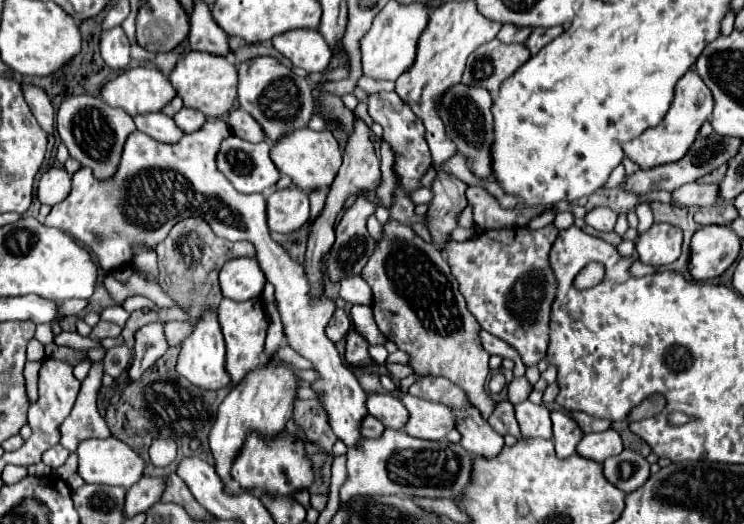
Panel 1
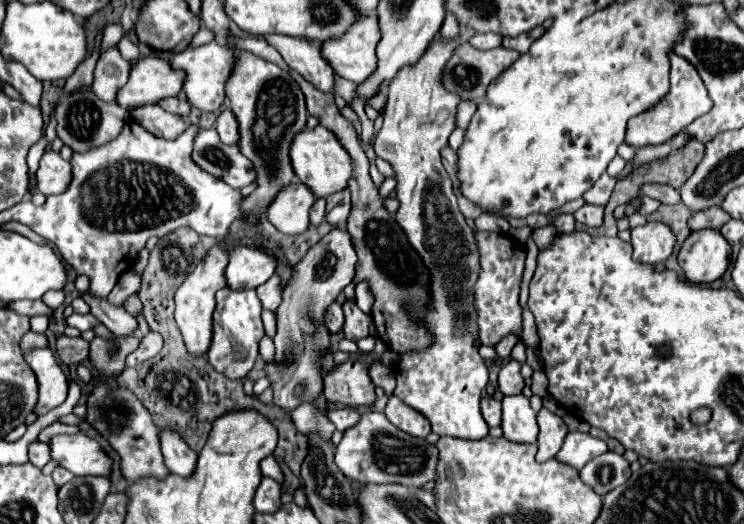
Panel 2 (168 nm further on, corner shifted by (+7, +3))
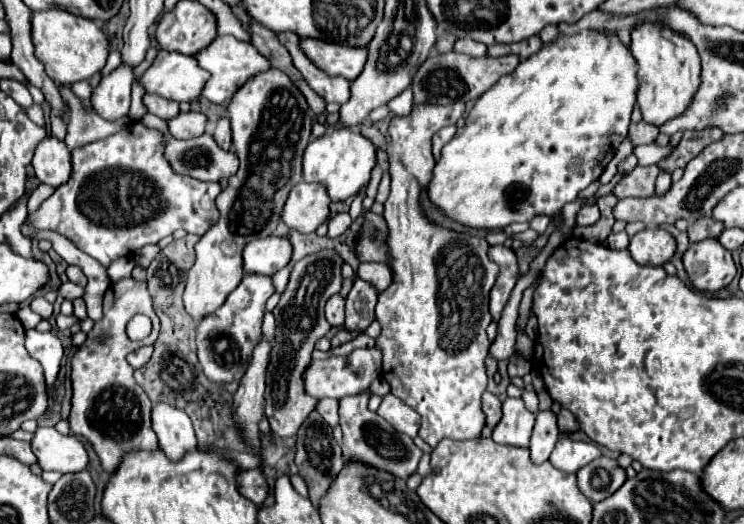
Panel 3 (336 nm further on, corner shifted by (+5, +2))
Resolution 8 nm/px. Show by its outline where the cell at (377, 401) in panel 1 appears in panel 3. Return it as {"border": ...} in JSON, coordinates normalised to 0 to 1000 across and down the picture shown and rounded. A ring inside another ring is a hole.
{"border":[[[478,666],[468,681],[446,681],[435,689],[419,689],[417,704],[411,704],[411,719],[406,723],[409,742],[414,754],[425,761],[446,758],[446,761],[460,761],[465,754],[478,754],[487,746],[495,746],[497,731],[508,723],[513,700],[513,674],[508,666]]]}

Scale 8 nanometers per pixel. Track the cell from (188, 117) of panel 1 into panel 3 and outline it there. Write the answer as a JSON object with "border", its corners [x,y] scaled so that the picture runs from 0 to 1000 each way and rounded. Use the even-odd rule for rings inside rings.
{"border":[[[194,177],[194,204],[199,208],[199,216],[207,216],[210,223],[226,231],[231,223],[239,219],[239,197],[237,193],[228,193],[228,189],[220,189],[215,181],[204,181],[204,177]]]}

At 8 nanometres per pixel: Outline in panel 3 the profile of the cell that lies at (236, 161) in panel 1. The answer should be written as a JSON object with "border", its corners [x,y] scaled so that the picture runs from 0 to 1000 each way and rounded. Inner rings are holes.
{"border":[[[196,216],[188,235],[194,235],[199,246],[212,246],[220,261],[220,300],[223,307],[228,307],[231,323],[242,334],[253,334],[269,345],[293,345],[293,342],[306,342],[309,334],[315,334],[320,326],[320,300],[312,288],[301,288],[298,281],[293,281],[293,273],[288,273],[285,258],[272,258],[272,261],[261,261],[253,269],[242,269],[228,261],[228,250],[223,246],[223,231],[218,231],[215,223],[207,223],[204,216]]]}

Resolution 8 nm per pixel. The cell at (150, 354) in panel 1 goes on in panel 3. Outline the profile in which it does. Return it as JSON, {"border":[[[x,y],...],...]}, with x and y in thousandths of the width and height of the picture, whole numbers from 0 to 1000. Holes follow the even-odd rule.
{"border":[[[89,536],[89,540],[83,540],[83,544],[78,548],[78,559],[81,559],[86,571],[94,571],[94,574],[97,574],[97,571],[113,563],[113,548],[108,548],[108,544],[97,540],[97,536]]]}

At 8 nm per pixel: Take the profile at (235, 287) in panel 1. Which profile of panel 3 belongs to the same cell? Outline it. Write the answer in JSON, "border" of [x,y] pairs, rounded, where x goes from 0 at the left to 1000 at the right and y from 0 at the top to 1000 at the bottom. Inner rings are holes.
{"border":[[[358,452],[347,460],[336,460],[331,468],[328,490],[328,517],[333,521],[352,521],[368,525],[374,513],[384,510],[392,487],[392,464],[387,452]]]}

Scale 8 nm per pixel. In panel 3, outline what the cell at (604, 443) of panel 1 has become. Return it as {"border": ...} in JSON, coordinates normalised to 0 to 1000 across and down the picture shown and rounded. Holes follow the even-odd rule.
{"border":[[[753,834],[737,880],[758,903],[774,903],[777,895],[782,895],[788,884],[798,880],[801,872],[806,872],[806,857],[801,849]]]}

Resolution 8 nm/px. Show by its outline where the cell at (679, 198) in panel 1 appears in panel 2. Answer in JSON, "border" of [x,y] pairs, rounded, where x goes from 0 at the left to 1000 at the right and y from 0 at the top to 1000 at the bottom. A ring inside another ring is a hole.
{"border":[[[866,351],[863,370],[890,385],[890,389],[911,389],[914,385],[914,366],[898,351]]]}

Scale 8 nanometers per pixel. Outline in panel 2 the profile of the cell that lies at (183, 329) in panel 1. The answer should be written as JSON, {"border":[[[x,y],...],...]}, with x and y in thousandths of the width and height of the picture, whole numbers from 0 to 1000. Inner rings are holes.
{"border":[[[207,630],[199,634],[199,641],[194,641],[194,649],[188,653],[185,668],[180,668],[177,676],[172,676],[169,698],[183,698],[183,695],[188,695],[194,687],[202,687],[204,679],[210,679],[215,672],[218,656],[220,656],[220,645],[212,634],[207,634]]]}

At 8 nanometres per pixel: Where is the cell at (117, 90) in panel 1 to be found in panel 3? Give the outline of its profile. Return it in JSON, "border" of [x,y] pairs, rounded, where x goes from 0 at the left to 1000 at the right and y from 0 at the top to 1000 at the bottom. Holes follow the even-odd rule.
{"border":[[[215,94],[204,128],[191,143],[188,155],[199,177],[210,177],[239,197],[258,197],[269,185],[272,162],[280,151],[282,139],[266,124],[263,109]]]}

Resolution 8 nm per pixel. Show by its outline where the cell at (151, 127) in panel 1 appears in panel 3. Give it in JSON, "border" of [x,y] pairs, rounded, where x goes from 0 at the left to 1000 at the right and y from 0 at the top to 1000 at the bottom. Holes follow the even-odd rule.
{"border":[[[253,212],[253,216],[242,216],[231,231],[226,231],[226,242],[228,242],[231,261],[261,265],[277,250],[277,231],[280,231],[280,223],[274,216]]]}

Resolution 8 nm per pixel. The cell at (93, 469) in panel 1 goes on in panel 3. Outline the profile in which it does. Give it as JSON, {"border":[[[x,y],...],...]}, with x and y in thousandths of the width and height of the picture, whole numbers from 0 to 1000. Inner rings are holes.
{"border":[[[51,815],[40,849],[59,899],[102,903],[118,887],[113,849],[99,830],[81,830],[73,815]]]}

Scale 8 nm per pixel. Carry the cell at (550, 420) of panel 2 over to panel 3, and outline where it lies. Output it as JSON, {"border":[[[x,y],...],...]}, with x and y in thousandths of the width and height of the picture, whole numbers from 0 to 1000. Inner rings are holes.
{"border":[[[723,784],[715,834],[712,834],[712,853],[710,853],[715,880],[718,884],[737,880],[750,834],[753,834],[753,823],[747,807],[747,792],[742,784]]]}

